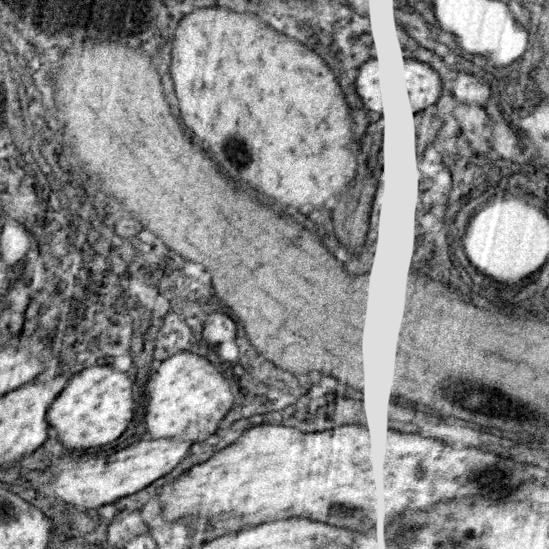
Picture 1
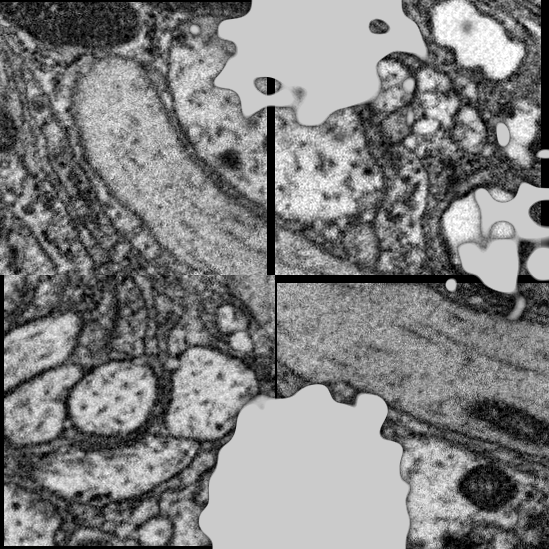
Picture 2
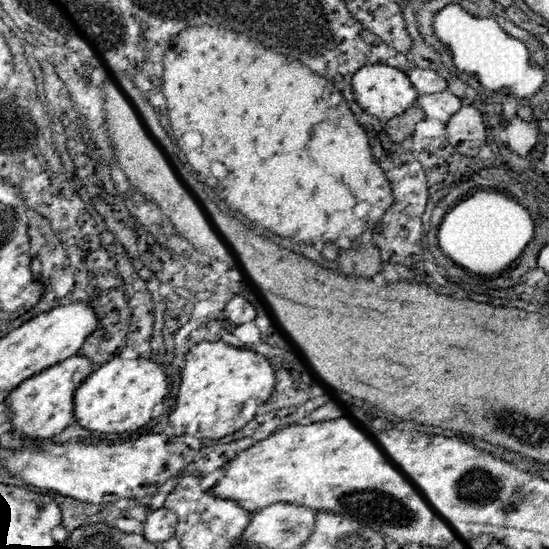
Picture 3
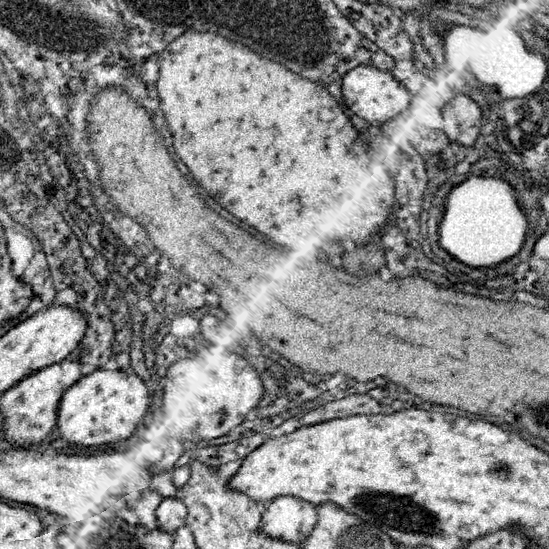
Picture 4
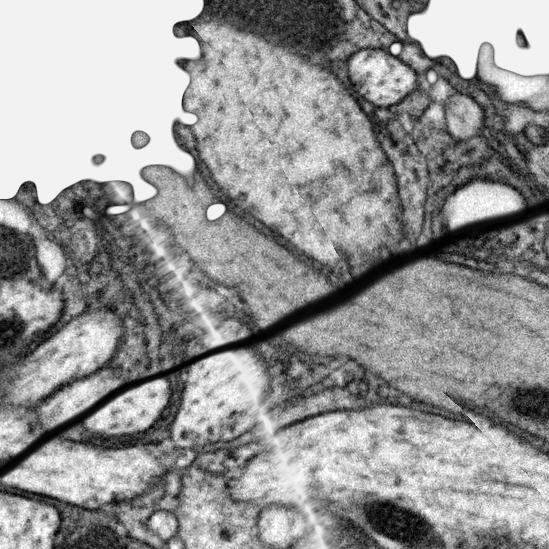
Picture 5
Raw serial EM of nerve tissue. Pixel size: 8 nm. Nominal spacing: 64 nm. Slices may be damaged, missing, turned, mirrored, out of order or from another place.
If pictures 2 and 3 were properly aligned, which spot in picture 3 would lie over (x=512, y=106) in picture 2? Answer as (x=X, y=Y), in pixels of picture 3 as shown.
(x=516, y=110)

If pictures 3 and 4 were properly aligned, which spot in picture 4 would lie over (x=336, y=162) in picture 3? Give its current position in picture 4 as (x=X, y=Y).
(x=330, y=164)

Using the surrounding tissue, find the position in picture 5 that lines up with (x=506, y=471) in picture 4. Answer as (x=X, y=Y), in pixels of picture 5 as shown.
(x=491, y=476)

